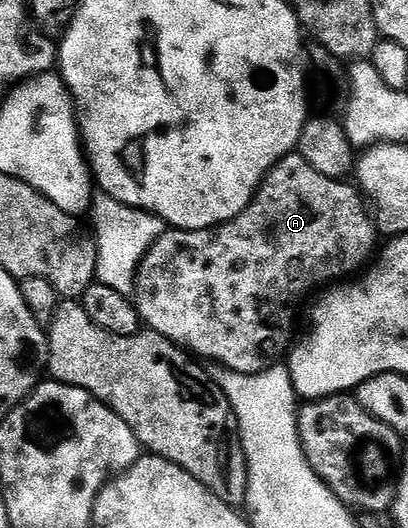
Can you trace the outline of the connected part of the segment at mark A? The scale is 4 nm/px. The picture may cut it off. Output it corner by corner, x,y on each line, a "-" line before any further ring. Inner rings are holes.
292,153
285,156
273,170
268,171
261,186
255,190
251,203
243,211
237,213
228,223
223,223
219,227
201,229
200,231
164,230
163,234
144,252
135,272
133,302
140,320
156,335
165,337
170,343
174,343
176,347
183,348
184,351
198,357
200,360
212,359
213,362
220,363
218,365
220,368
236,371
242,375
260,375
262,371
268,371
269,368
276,366
282,360
279,358
282,355
284,358
293,346
291,330
295,327
295,306
314,287
320,286
319,288
322,288
324,285
331,285
336,281
343,281
351,277
351,274
367,258
370,260
376,254
375,235
377,236
377,224
368,204
365,202
364,196
361,194
360,188
355,185
350,187
349,184
350,182
342,179
325,177
325,173
317,173
317,169
313,169
313,165
309,165
309,161
305,161
302,155

